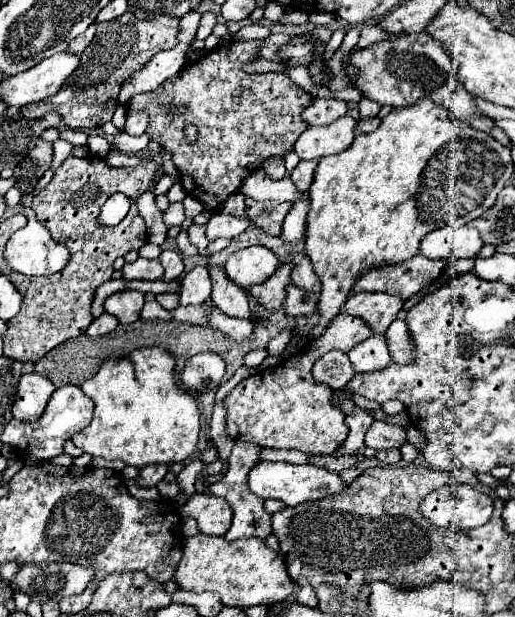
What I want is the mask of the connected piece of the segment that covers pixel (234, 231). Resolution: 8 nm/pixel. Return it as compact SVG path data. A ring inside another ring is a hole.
M217 212L217 214L211 216L211 220L207 224L207 238L209 240L233 238L233 236L241 234L247 226L249 226L247 218L237 218L237 216L229 216L229 214Z

